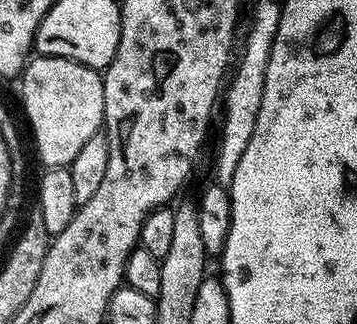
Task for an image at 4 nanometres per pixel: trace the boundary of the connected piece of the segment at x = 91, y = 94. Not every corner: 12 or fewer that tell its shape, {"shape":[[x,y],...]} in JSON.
{"shape":[[34,56],[22,106],[43,167],[104,126],[102,74]]}

